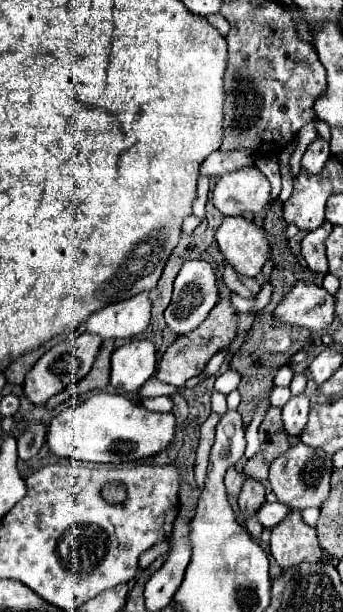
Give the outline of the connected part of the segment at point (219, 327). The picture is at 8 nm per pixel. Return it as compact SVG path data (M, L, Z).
M219 300L219 304L209 312L209 318L205 318L205 322L201 322L201 326L197 330L191 330L189 334L183 334L183 336L177 336L177 340L165 350L165 354L157 366L157 380L165 382L165 384L183 386L185 380L189 380L205 370L207 362L211 360L211 356L215 352L219 352L221 348L225 348L227 344L233 342L235 330L237 330L235 308L231 306L229 300Z

